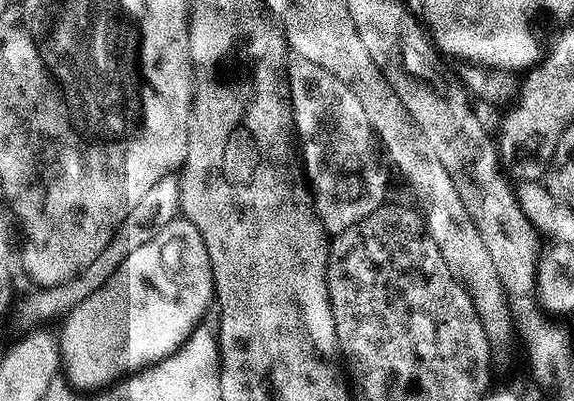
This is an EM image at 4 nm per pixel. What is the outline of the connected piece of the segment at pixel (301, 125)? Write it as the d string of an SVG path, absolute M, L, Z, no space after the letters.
M294 56L288 62L287 76L289 98L293 104L293 123L296 136L299 138L299 153L303 158L303 168L308 184L311 186L313 205L317 209L326 233L348 234L350 230L361 224L363 218L371 215L371 211L375 211L387 201L385 177L377 166L376 155L373 154L373 143L369 139L370 128L363 120L361 105L350 93L348 86L323 67L319 67L319 63L311 63L311 59Z

